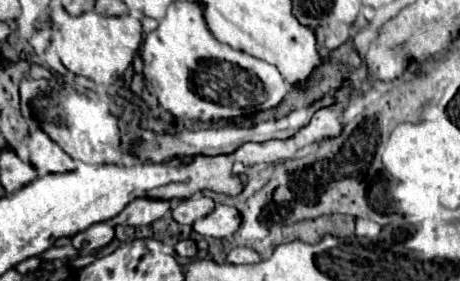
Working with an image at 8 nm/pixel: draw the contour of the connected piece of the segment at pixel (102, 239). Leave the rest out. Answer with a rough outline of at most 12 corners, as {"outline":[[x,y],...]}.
{"outline":[[94,224],[72,238],[80,252],[92,252],[110,244],[114,228]]}

